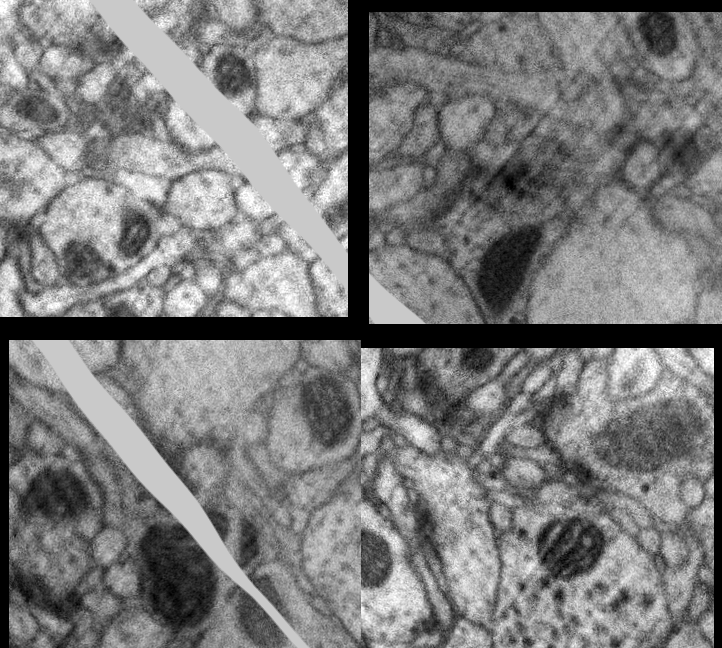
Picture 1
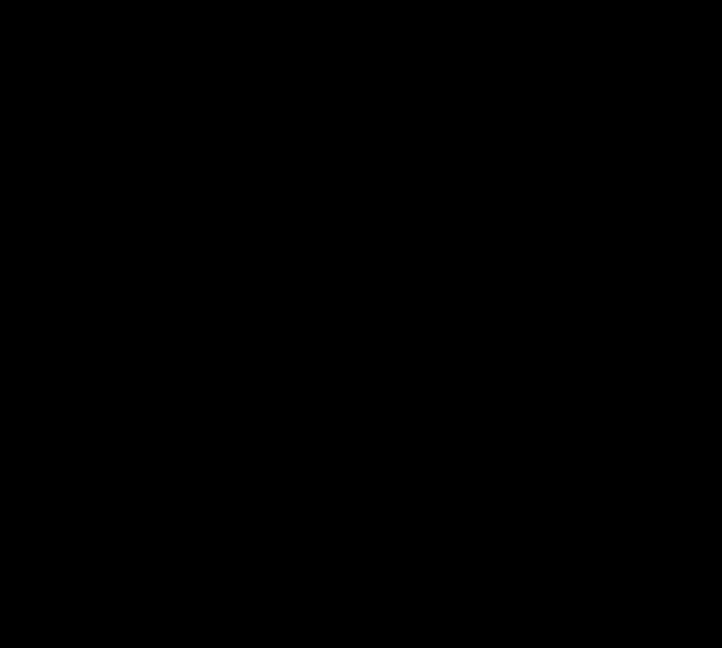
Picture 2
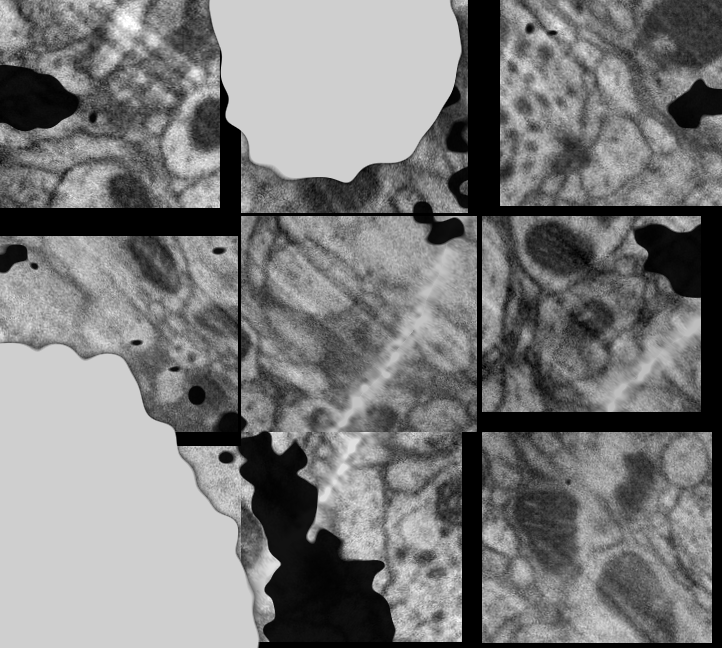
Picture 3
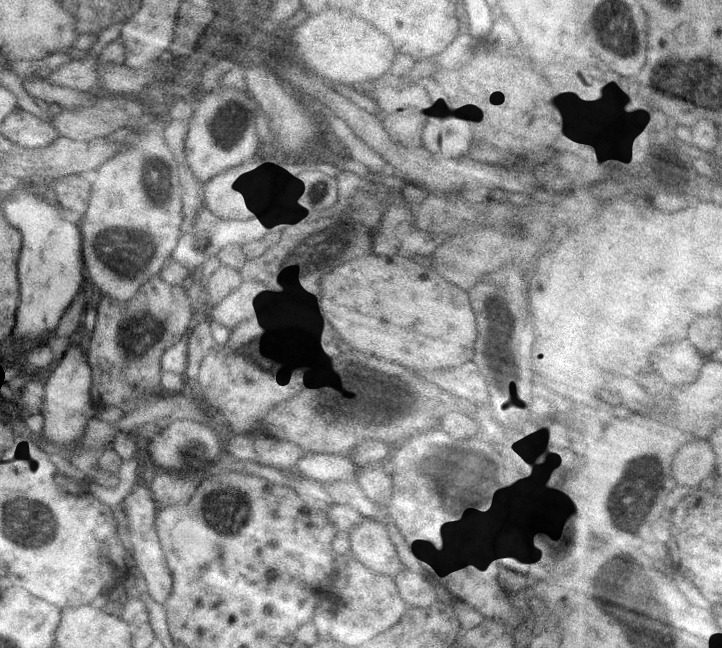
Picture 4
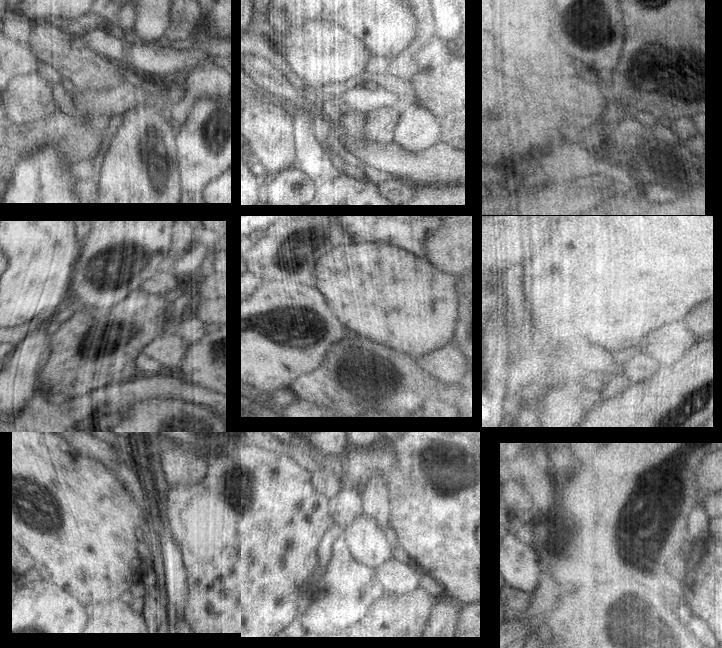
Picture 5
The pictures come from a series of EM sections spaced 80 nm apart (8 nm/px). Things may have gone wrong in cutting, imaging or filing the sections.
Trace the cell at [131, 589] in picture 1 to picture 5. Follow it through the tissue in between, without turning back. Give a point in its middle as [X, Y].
[518, 564]

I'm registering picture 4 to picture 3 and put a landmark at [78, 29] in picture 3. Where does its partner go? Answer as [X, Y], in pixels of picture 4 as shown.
[109, 22]

